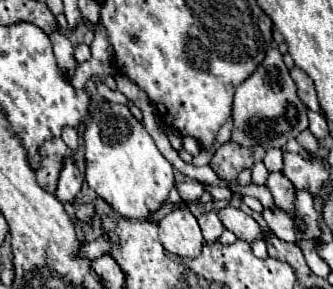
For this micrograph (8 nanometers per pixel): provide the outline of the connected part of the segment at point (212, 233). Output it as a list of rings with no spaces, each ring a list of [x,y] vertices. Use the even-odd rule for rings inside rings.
[[[205,212],[199,216],[199,226],[201,226],[201,232],[203,232],[203,238],[207,244],[213,244],[219,240],[219,236],[223,234],[225,226],[223,222],[219,220],[219,216],[215,212]]]

